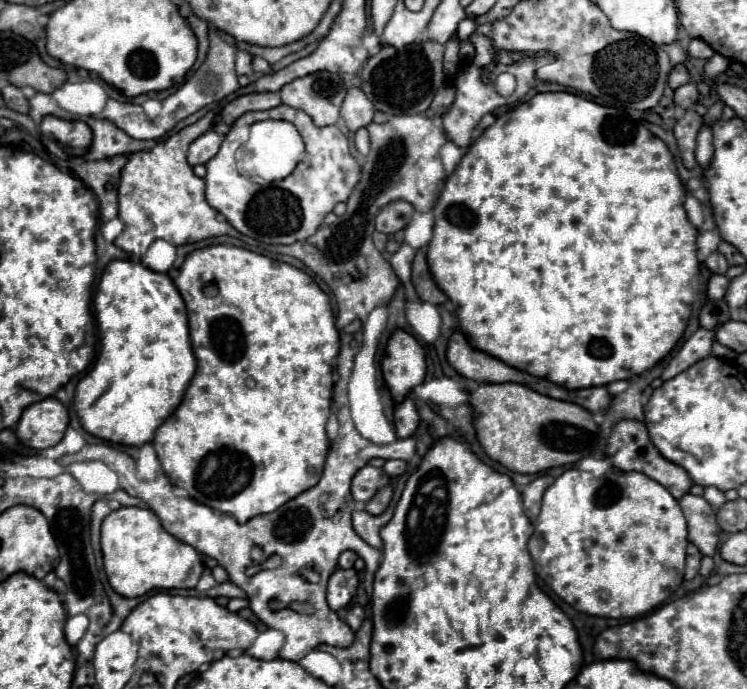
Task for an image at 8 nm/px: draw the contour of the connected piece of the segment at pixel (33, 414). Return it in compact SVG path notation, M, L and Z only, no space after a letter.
M51 396L25 408L25 414L17 422L15 434L23 446L43 450L61 442L67 424L67 408Z

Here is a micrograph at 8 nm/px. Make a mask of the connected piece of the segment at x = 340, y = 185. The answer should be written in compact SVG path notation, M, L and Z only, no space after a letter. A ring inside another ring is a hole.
M277 106L265 112L247 112L243 114L225 136L215 158L207 162L205 176L205 194L211 208L225 216L225 220L245 236L251 236L265 244L293 244L307 240L323 224L325 216L339 202L347 202L353 186L361 180L361 166L349 152L347 136L339 126L315 126L313 120L303 112L291 106ZM259 120L285 120L297 126L305 142L305 158L297 168L283 180L265 186L251 182L241 176L235 166L235 150L249 138L249 126Z

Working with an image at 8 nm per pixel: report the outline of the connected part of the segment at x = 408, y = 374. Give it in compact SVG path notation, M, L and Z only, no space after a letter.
M395 330L381 358L383 378L397 402L425 378L425 354L421 344L405 330Z

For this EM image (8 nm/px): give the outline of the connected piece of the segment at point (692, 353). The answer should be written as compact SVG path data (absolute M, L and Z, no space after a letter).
M699 328L683 346L681 350L673 356L673 360L669 362L669 366L663 370L661 380L669 380L675 378L677 374L681 374L683 370L687 370L689 366L693 366L695 362L699 362L701 358L711 354L711 344L713 344L715 336L711 330Z

